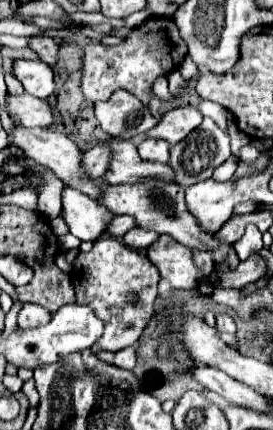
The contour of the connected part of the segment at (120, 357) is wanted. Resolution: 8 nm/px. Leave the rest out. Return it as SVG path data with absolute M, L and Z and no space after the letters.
M123 348L119 352L99 352L97 356L101 362L113 364L117 368L125 368L125 370L135 368L135 350L133 348Z

